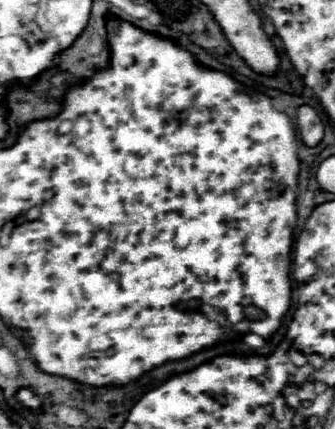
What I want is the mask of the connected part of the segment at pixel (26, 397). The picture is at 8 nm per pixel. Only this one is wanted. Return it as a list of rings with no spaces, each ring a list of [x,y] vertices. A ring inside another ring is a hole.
[[[19,389],[19,391],[17,391],[17,399],[19,399],[21,405],[25,405],[25,407],[29,407],[29,409],[39,409],[39,407],[41,407],[39,399],[37,399],[29,389]]]

